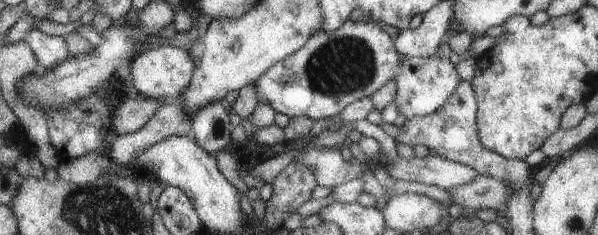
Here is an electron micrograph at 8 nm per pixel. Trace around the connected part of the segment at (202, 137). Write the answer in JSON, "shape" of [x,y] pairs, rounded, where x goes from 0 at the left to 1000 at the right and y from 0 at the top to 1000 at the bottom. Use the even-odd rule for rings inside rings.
{"shape":[[[365,426],[334,460],[323,494],[318,579],[348,655],[361,655],[385,626],[393,536],[385,528],[380,464],[380,438]]]}

